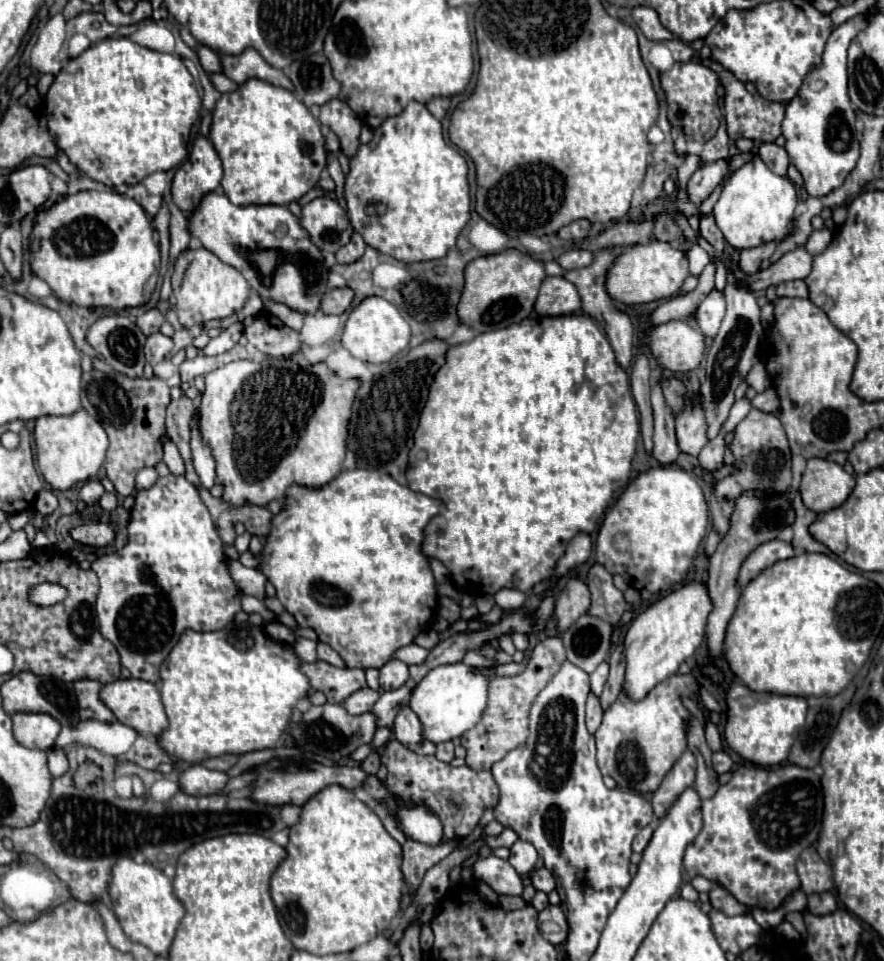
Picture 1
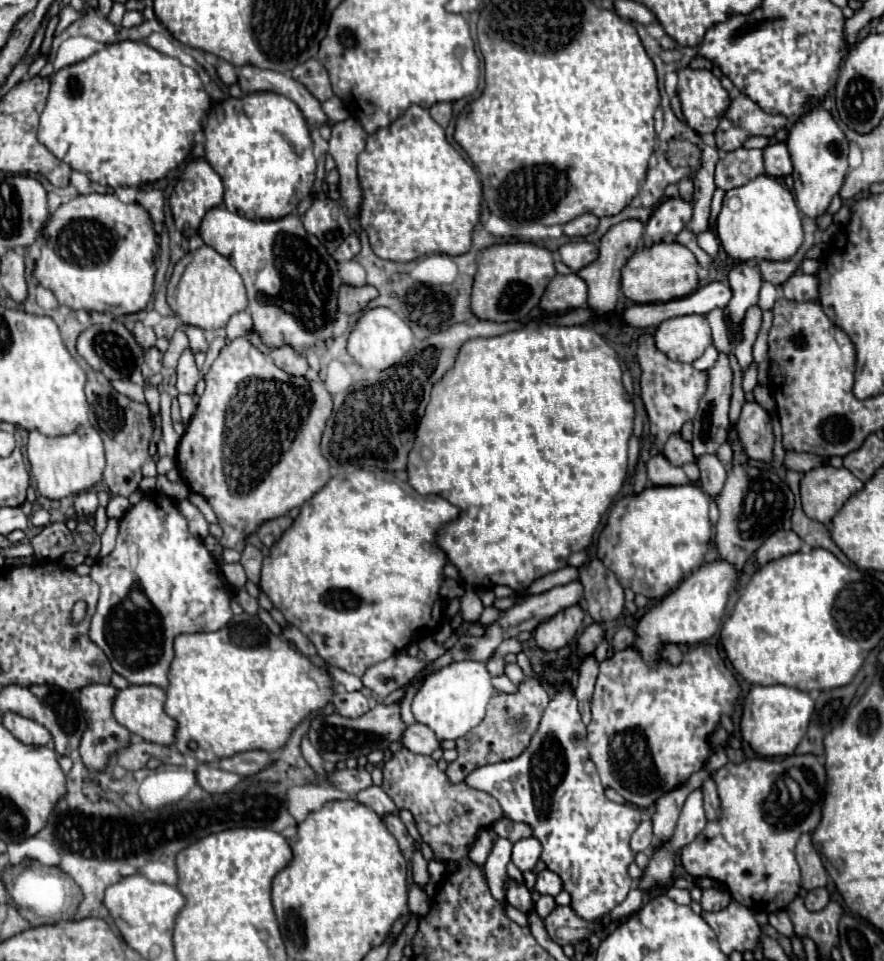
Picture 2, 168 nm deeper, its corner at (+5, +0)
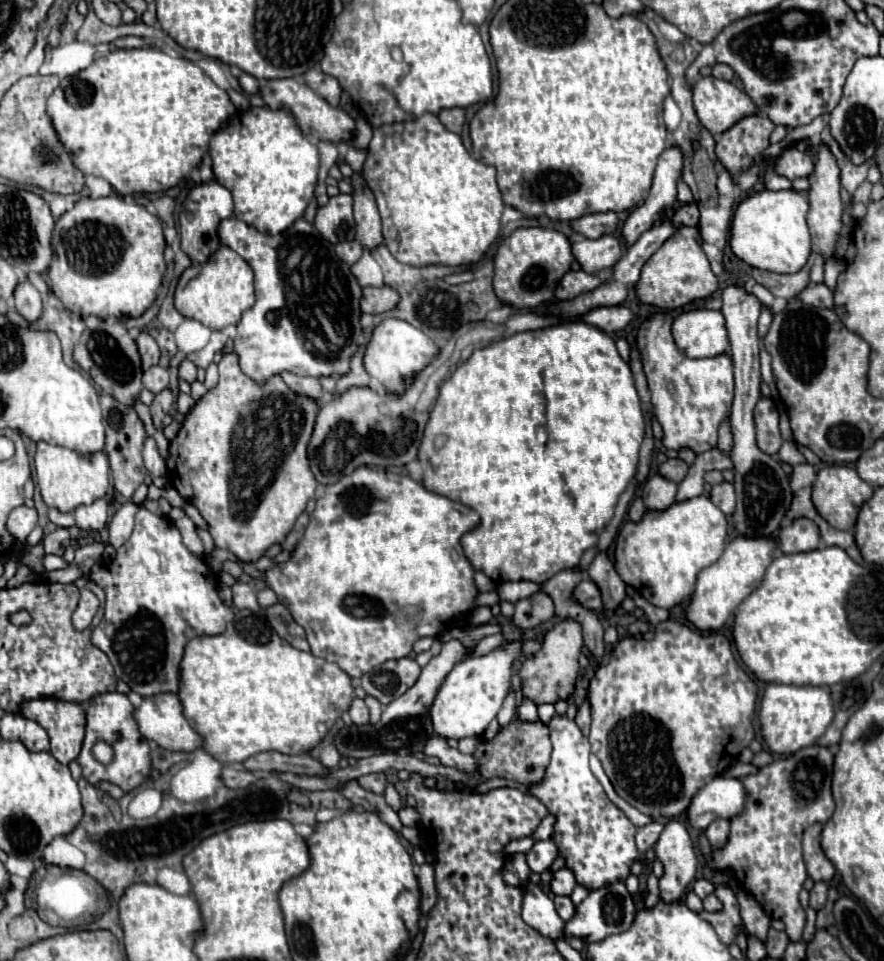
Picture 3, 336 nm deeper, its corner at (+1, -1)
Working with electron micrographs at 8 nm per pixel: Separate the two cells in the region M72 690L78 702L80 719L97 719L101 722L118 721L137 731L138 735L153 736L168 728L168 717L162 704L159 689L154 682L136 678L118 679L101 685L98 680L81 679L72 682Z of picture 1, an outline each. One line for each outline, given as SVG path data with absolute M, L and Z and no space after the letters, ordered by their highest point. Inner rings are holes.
M136 678L118 679L102 685L99 692L103 704L115 714L118 722L126 724L137 731L138 735L153 736L158 738L159 734L168 728L168 717L162 704L159 689L154 682L138 680Z
M81 679L72 682L71 685L76 696L76 702L78 702L80 719L97 719L106 723L116 721L115 714L100 699L101 682Z

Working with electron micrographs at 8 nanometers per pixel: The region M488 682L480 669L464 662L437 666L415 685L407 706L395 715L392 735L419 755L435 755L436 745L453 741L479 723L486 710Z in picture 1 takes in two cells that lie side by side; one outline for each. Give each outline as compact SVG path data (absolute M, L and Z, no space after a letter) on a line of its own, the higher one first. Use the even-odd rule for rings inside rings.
M464 662L437 666L415 685L408 706L421 721L423 736L439 745L459 738L479 723L486 710L488 682L480 669Z
M408 705L403 706L395 715L392 730L393 738L413 752L419 755L435 755L436 744L423 736L421 721Z

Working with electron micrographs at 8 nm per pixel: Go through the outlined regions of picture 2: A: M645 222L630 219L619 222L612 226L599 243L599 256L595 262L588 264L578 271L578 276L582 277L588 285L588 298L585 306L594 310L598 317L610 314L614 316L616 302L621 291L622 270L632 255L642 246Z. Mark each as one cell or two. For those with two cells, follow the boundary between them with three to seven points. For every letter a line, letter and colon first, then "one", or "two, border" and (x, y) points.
A: one

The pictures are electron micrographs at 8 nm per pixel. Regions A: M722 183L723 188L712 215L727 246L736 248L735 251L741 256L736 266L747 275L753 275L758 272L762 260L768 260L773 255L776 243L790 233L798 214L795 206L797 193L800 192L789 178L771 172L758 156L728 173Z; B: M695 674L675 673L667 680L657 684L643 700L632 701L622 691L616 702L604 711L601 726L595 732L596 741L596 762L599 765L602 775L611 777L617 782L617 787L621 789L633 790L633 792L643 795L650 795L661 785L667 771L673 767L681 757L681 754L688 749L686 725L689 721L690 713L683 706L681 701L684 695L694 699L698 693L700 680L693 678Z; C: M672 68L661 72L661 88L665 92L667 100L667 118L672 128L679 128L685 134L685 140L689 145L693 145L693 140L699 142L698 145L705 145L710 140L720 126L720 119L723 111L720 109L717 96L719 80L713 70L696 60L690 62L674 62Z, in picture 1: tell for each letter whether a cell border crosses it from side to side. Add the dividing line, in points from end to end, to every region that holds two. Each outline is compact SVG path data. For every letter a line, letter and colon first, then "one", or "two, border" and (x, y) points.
A: two, border (776, 242), (774, 240), (765, 241), (753, 247), (741, 249), (738, 252)
B: one
C: one

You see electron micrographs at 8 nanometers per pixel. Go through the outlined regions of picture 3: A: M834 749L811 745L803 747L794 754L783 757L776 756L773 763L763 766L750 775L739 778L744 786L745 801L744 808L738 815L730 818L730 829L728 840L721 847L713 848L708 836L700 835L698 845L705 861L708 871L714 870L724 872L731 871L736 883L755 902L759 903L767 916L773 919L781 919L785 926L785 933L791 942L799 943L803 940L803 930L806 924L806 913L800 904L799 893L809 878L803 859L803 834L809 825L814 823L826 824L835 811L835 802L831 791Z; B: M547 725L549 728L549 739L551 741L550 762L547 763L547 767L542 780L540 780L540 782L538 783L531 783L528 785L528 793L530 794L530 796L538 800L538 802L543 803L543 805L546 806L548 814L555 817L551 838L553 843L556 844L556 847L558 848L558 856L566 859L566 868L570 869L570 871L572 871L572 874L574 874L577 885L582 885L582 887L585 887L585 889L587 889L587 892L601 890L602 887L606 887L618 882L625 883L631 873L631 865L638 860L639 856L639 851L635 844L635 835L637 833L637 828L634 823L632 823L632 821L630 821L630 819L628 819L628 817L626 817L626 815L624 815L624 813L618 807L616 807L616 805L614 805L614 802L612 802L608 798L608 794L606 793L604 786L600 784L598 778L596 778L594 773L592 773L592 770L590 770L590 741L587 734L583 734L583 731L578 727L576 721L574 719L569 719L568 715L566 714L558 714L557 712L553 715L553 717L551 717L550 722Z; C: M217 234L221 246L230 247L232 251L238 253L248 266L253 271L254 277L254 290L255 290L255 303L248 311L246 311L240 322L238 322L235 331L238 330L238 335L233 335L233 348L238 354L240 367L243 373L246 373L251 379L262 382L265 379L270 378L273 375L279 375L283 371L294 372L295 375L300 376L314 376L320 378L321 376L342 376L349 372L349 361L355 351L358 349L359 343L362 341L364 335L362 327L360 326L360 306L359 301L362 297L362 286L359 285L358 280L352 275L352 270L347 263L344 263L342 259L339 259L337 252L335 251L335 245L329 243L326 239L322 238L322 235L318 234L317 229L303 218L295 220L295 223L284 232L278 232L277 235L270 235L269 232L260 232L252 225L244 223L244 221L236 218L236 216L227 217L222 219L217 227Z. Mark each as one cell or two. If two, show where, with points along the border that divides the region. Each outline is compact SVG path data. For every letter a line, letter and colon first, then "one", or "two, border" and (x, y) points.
A: one
B: one
C: one

